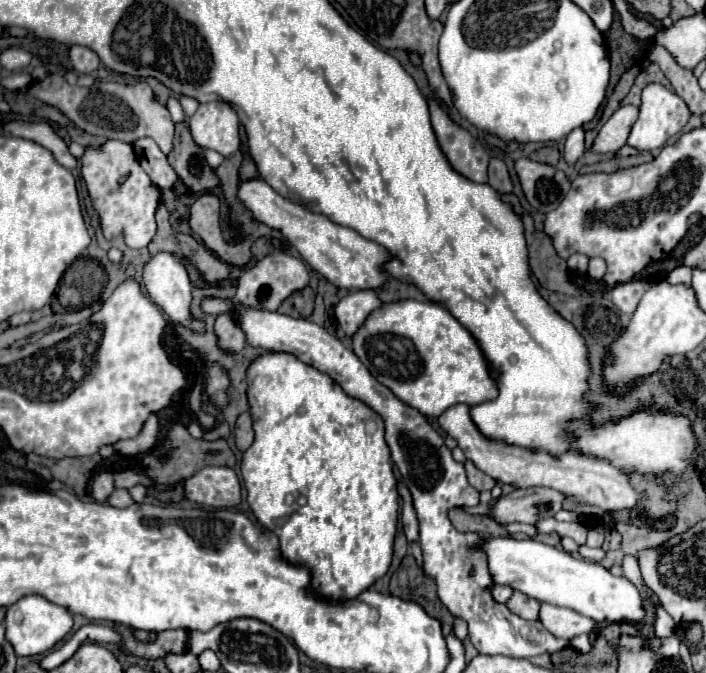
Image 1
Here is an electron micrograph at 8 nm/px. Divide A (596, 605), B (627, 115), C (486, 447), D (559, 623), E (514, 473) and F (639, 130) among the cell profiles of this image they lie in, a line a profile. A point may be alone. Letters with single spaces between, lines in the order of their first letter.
A
B
C E
D
F

